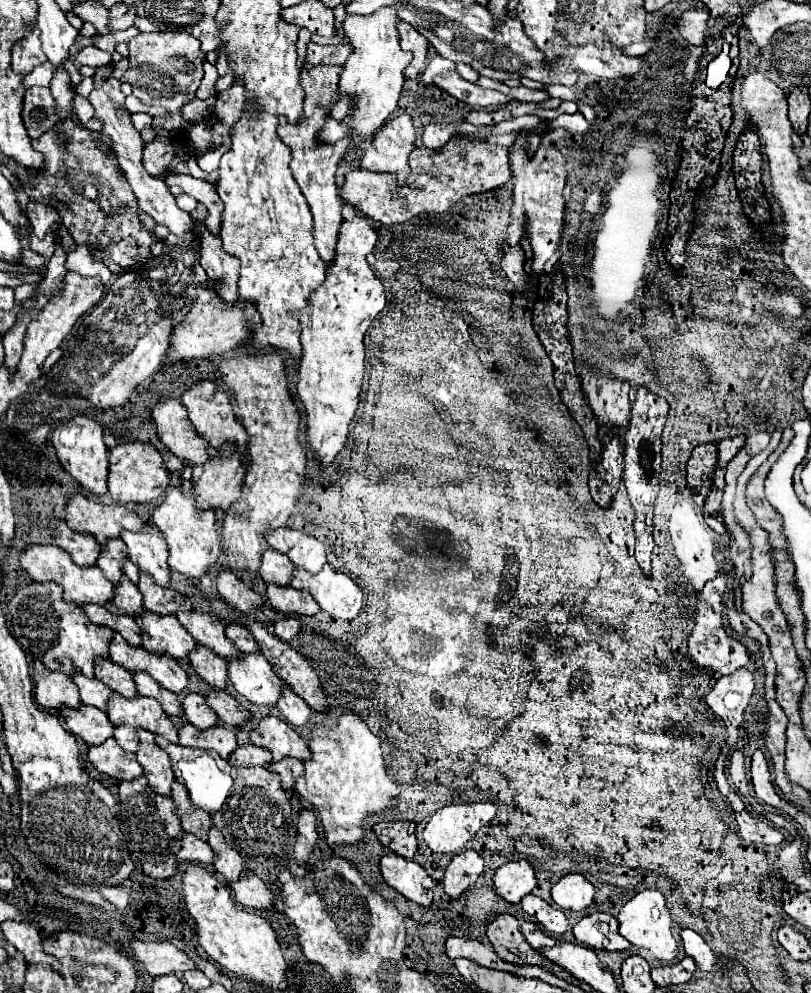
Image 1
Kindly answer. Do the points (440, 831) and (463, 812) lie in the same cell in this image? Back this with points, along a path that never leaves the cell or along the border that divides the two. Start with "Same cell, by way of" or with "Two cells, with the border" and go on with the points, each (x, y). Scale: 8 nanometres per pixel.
Same cell, by way of (450, 818)

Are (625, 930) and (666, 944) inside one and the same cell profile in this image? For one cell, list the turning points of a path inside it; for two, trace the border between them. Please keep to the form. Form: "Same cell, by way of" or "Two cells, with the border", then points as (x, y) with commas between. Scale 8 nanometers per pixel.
Same cell, by way of (645, 940)

